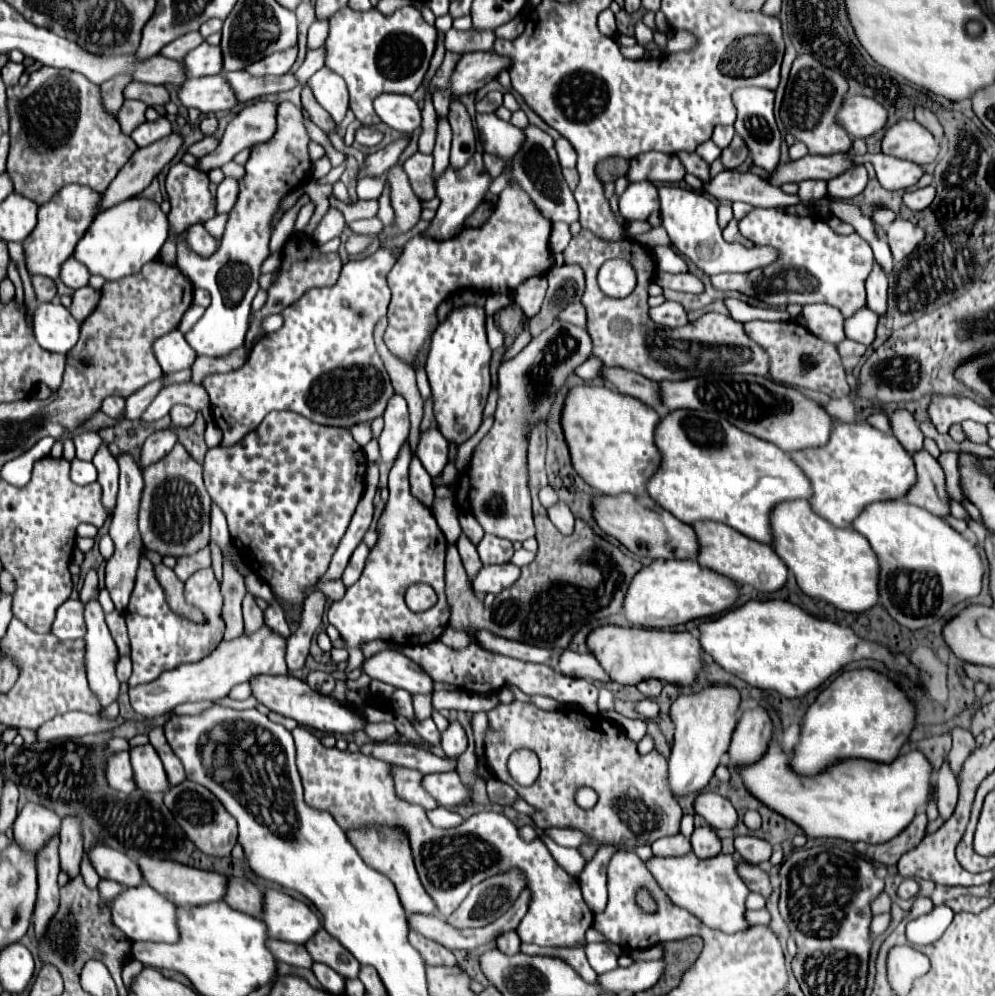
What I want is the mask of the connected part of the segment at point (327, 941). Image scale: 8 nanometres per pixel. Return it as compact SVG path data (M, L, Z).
M320 928L304 946L314 962L322 962L330 966L344 978L358 976L358 968L360 968L358 960L336 938L332 938L324 928Z

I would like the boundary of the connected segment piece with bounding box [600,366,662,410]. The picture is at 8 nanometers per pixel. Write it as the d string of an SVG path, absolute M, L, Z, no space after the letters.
M602 366L600 370L600 378L606 382L606 384L614 384L614 388L622 394L630 394L638 400L642 400L644 404L656 408L656 410L662 410L662 402L660 402L660 390L658 390L658 384L650 382L648 378L642 378L640 374L634 374L630 370L622 370L620 366L614 366L614 368L608 368L608 366Z

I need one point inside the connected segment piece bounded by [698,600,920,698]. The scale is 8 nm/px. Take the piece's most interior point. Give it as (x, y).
(774, 645)

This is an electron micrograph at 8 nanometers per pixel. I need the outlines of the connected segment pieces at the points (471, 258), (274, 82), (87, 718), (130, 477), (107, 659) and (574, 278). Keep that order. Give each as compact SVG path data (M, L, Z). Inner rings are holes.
M478 114L476 124L484 152L504 160L510 186L502 190L492 216L480 228L464 228L458 236L448 240L434 240L418 234L406 242L402 256L388 274L392 300L388 306L388 328L384 332L388 350L406 364L416 362L414 358L420 348L438 326L436 308L456 290L476 288L486 294L510 294L528 278L546 274L552 264L548 246L552 222L538 212L538 206L510 176L510 162L526 142L524 132L494 114Z
M240 70L240 72L222 72L222 76L230 82L234 92L238 94L240 102L254 100L254 98L260 98L264 94L276 94L282 90L290 90L296 86L296 80L292 74L254 78L250 74L246 74L244 70Z
M66 712L62 716L52 718L44 726L38 728L38 740L56 740L56 738L78 738L86 734L100 734L114 730L116 726L122 726L126 720L118 716L116 720L108 720L98 714L86 714L86 712Z
M120 454L118 456L120 464L120 492L118 492L118 504L112 514L112 522L108 528L110 538L114 540L114 554L106 562L106 588L114 600L114 606L118 612L124 612L134 588L134 578L138 570L138 558L142 552L142 540L138 534L138 504L140 504L140 494L142 494L142 470L138 464L132 460L130 454Z
M98 598L86 602L86 670L90 688L98 694L102 708L118 700L120 682L114 672L114 660L118 658L116 644L104 622L104 610Z
M560 266L546 274L548 278L548 292L540 312L528 318L530 336L536 338L540 332L550 328L558 314L572 302L580 302L584 292L584 274L580 266Z

